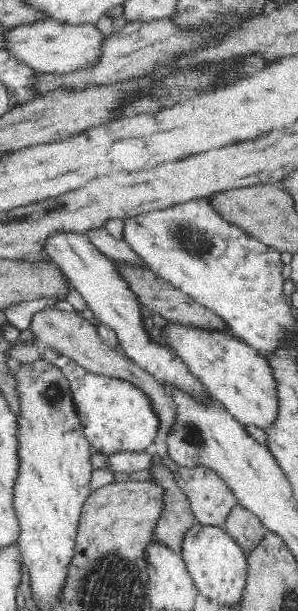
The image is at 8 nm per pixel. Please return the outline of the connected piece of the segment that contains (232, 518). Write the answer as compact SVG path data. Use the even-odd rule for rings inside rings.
M239 504L234 505L228 512L223 526L246 552L255 546L265 532L262 520L254 515L254 512Z

